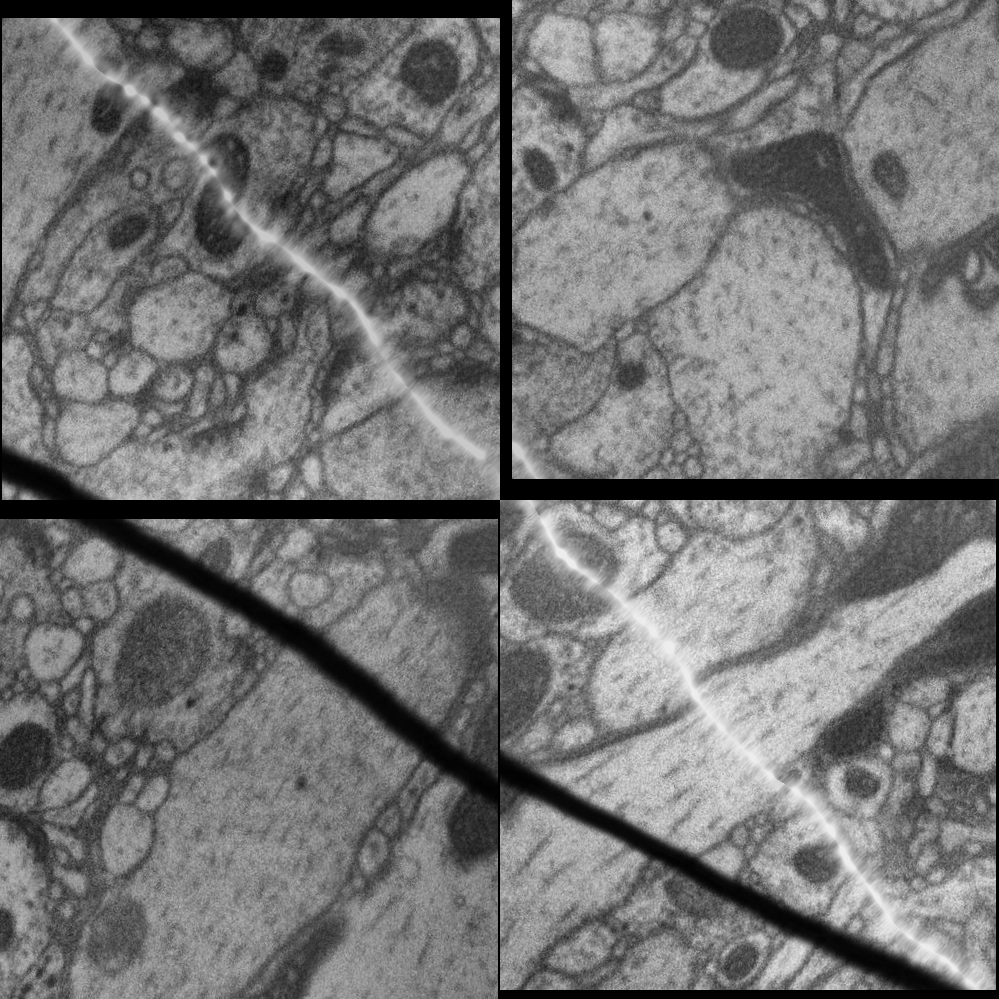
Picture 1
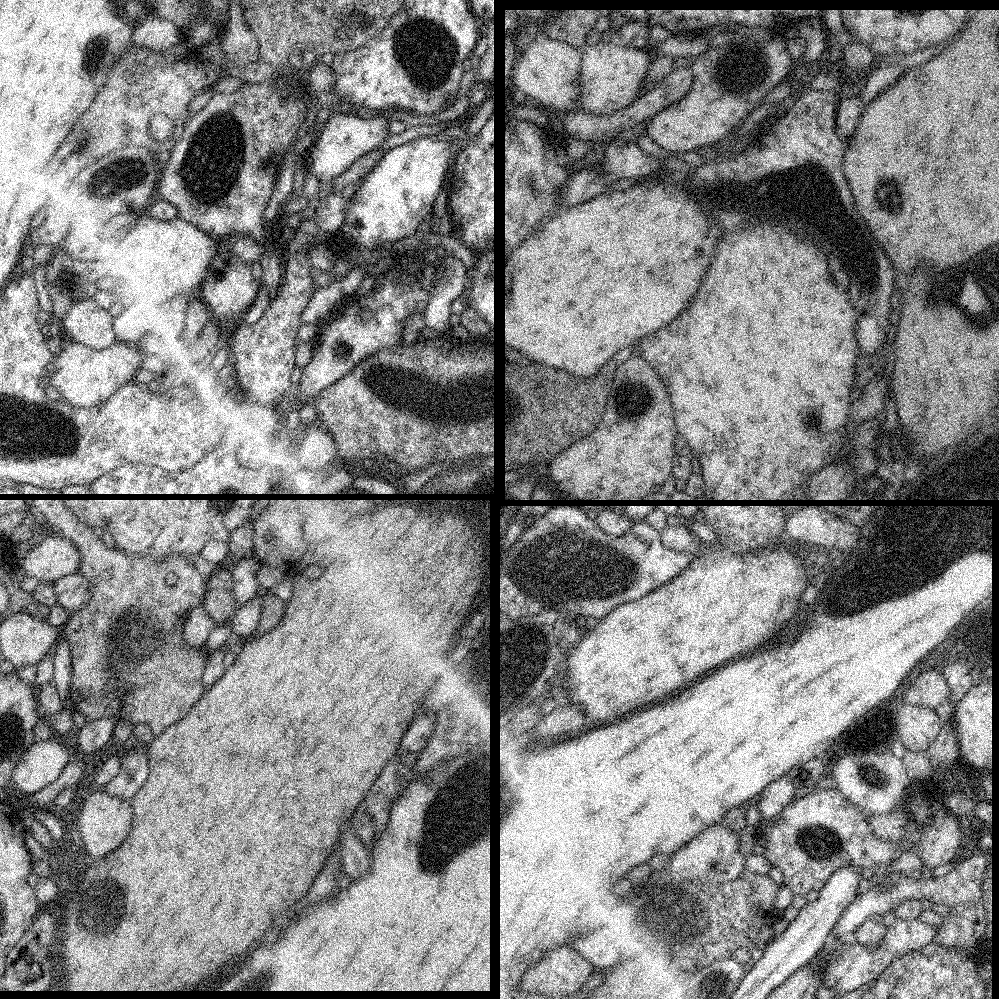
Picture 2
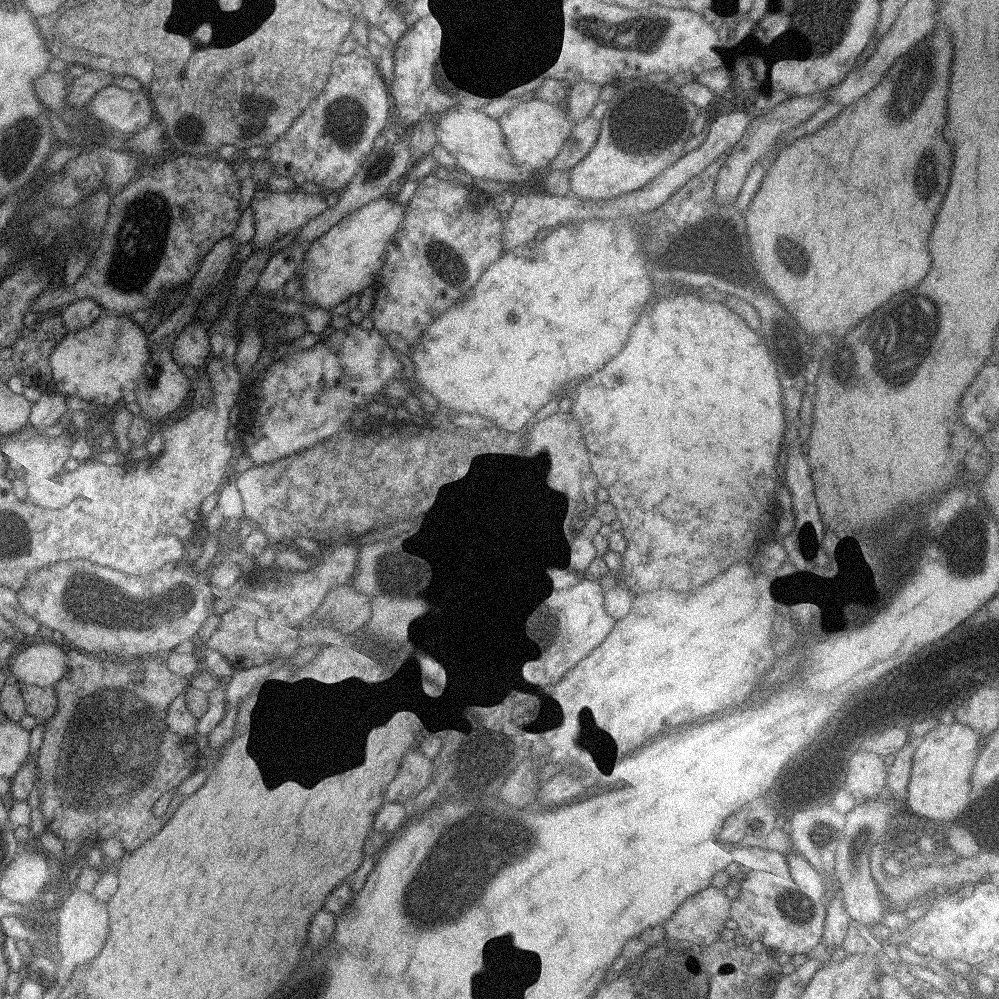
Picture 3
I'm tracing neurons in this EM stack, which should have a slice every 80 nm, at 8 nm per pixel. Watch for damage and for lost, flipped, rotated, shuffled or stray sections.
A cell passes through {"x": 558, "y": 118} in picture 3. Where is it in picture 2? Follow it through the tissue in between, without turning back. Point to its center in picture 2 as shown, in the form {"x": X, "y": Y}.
{"x": 612, "y": 77}

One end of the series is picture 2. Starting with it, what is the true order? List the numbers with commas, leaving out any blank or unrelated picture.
2, 1, 3

